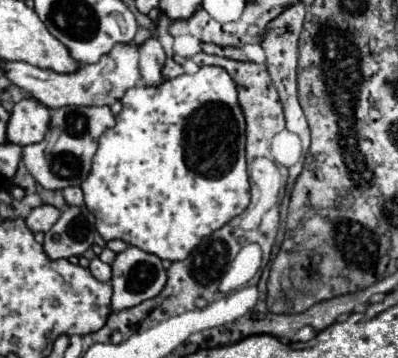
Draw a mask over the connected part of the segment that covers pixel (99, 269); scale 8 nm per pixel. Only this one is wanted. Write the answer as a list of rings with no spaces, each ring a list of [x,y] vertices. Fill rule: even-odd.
[[[95,257],[95,259],[91,261],[89,271],[91,271],[93,277],[99,279],[99,281],[109,281],[109,279],[111,279],[111,267],[109,267],[107,263],[103,263],[99,257]]]

